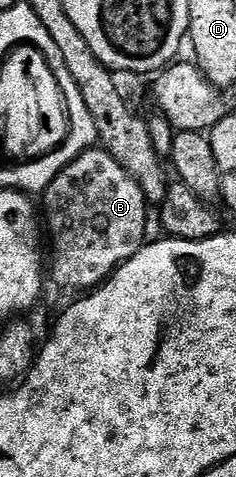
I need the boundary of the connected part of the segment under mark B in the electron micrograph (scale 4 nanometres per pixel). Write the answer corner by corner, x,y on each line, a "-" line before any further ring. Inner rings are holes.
100,146
86,149
78,155
73,162
69,163
68,166
66,166
46,188
46,191
42,194
42,199
44,199
44,206
42,205
44,218
45,221
46,218
48,220
48,226
46,225
48,238
49,241
50,238
52,240
52,264
50,266
49,263
48,272
49,275
51,272
55,284
66,290
80,290
79,292
82,292
98,287
102,281
109,279
109,276
114,272
115,268
121,265
128,258
134,257
147,241
148,236
146,236
146,230
148,228
148,210
150,210
149,201
146,199
143,191
140,190
140,186
136,180
132,178
132,176

